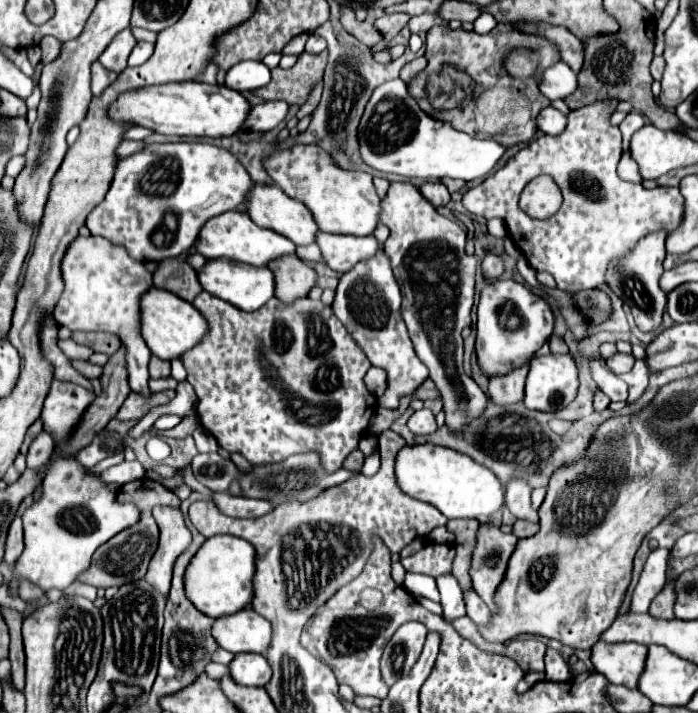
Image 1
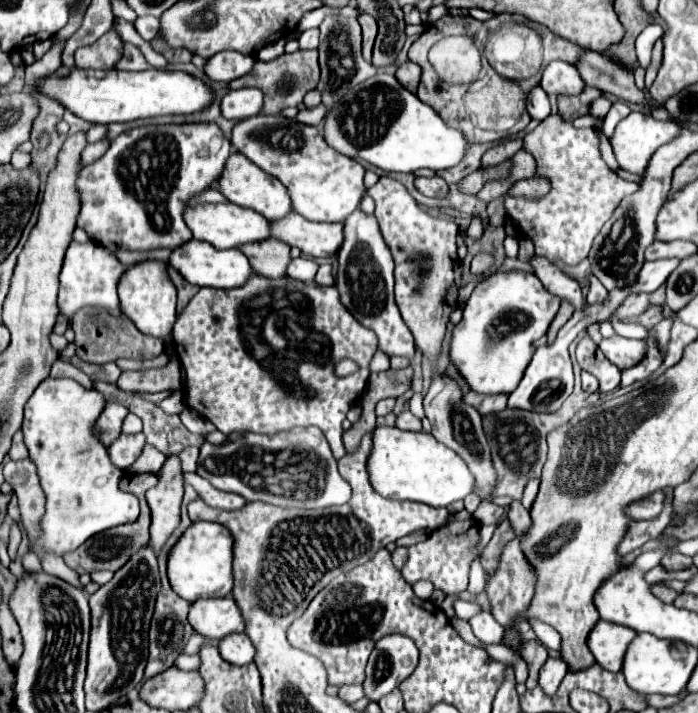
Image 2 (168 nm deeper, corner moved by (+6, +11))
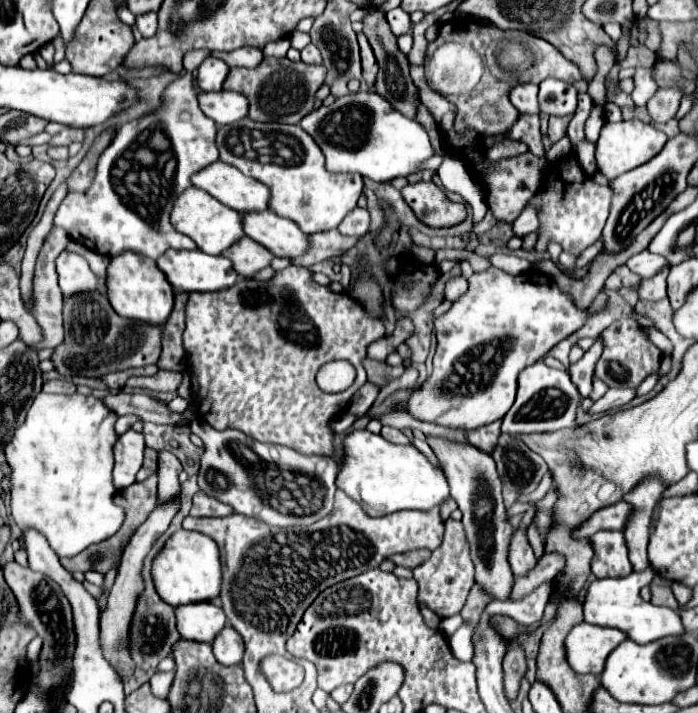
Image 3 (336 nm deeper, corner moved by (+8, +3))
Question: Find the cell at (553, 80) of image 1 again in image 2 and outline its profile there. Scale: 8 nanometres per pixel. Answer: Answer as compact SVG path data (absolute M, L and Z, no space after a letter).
M554 60L542 72L540 86L544 88L546 94L556 94L556 96L568 94L568 96L574 96L574 94L580 94L586 84L584 84L584 80L580 78L578 70L572 64Z

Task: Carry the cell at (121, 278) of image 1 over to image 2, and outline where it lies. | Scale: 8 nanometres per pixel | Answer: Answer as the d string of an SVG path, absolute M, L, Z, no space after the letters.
M92 240L86 242L86 244L72 242L70 248L68 248L68 252L66 252L62 272L60 272L58 308L68 318L72 318L84 306L100 306L100 308L110 310L110 314L120 316L122 310L120 310L116 288L118 288L118 280L120 280L120 276L122 276L124 270L126 268L104 246L100 246L100 244L92 242Z

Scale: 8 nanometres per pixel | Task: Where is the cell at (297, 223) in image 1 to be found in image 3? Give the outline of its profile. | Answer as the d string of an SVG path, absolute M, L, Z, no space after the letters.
M222 160L200 170L192 176L196 188L206 190L224 206L238 210L240 214L262 212L268 208L270 192L256 178L244 176L238 168L224 164Z

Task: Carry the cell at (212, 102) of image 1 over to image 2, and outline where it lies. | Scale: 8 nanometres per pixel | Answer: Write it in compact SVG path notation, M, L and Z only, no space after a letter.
M72 68L68 76L56 72L40 78L34 86L38 92L60 102L74 116L92 124L130 122L138 118L166 116L166 114L190 114L210 106L214 94L198 78L184 72L168 72L150 68L146 72L124 72L124 70L92 70Z

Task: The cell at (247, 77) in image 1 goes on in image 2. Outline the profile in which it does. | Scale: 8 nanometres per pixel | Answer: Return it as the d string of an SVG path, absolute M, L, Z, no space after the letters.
M218 52L210 56L204 64L204 72L212 82L230 82L246 72L250 72L250 66L254 66L254 58L238 52Z

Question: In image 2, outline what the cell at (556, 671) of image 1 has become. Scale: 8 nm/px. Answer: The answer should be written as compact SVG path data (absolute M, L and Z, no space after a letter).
M548 658L546 664L540 668L540 678L538 678L538 686L542 688L544 694L554 696L562 678L566 676L568 666L560 660L560 658Z

